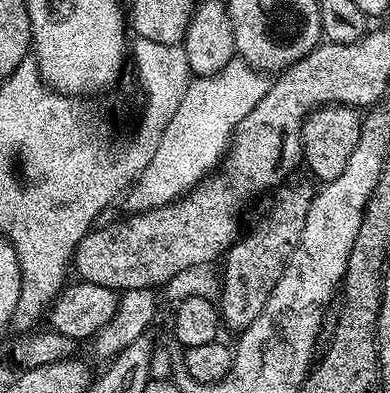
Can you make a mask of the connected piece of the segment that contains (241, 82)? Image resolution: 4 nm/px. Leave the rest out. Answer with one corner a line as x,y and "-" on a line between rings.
241,59
229,61
216,75
194,77
188,91
184,91
184,99
176,115
172,115
168,127
164,127
164,135
160,135
160,147
156,147
152,163
144,167
138,180
125,194
129,212
145,213
147,209
168,205
202,184
219,168
229,150
234,130
244,115
264,99
270,86
267,74
253,69

